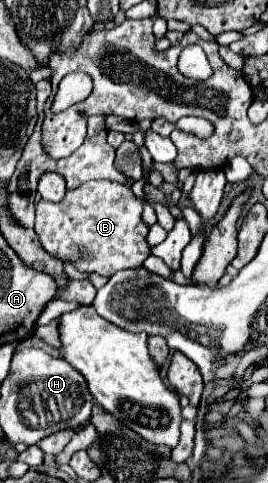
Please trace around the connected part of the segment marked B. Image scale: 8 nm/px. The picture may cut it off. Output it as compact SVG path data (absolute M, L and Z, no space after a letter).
M87 181L79 185L73 191L67 191L63 201L51 203L41 199L39 201L39 213L35 221L35 233L43 245L43 249L53 255L59 261L71 263L77 271L89 271L99 273L105 277L111 277L115 271L123 269L139 269L143 261L149 257L149 243L147 233L149 225L141 219L143 213L143 201L137 199L127 185L119 185L115 181Z

